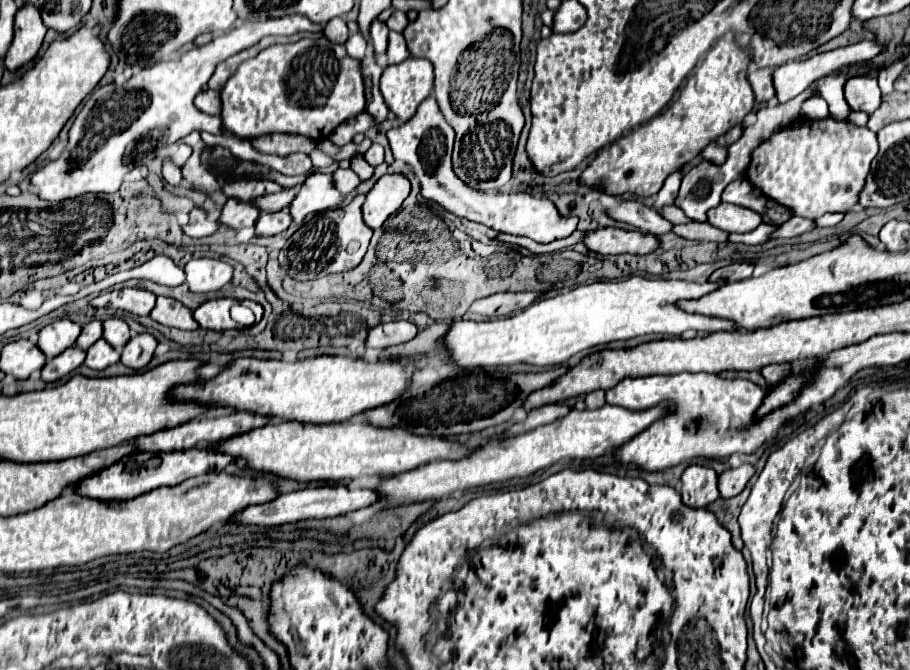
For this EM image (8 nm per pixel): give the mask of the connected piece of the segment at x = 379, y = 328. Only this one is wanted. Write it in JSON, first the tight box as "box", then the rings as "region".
{"box":[366,321,418,349],"region":[[[392,321],[392,323],[378,323],[376,327],[368,329],[366,347],[370,349],[384,349],[398,343],[410,341],[418,333],[416,325],[410,321]]]}

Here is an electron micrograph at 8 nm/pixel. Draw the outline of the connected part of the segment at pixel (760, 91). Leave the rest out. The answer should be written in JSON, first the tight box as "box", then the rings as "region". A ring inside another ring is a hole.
{"box":[748,69,776,103],"region":[[[752,69],[748,79],[750,79],[750,85],[754,89],[758,103],[766,103],[776,97],[774,85],[772,85],[772,69]]]}

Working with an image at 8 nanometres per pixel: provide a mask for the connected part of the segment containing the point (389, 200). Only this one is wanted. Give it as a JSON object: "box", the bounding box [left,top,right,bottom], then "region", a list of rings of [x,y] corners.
{"box":[362,175,410,229],"region":[[[404,175],[380,177],[378,183],[366,195],[366,201],[362,205],[364,223],[368,223],[370,229],[382,227],[384,221],[400,209],[402,201],[408,195],[410,195],[410,181]]]}

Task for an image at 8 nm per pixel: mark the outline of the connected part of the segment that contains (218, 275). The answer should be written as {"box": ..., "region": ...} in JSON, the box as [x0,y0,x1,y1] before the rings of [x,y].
{"box":[186,259,232,293],"region":[[[192,259],[186,265],[186,283],[192,293],[222,289],[232,279],[232,265],[220,259]]]}

